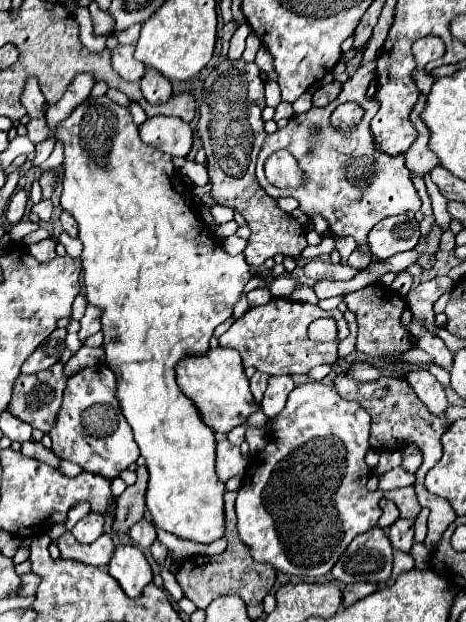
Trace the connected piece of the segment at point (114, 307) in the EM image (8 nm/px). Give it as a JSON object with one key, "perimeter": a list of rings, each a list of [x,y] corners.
{"perimeter":[[[87,96],[87,100],[81,102],[79,106],[75,106],[73,112],[57,126],[55,140],[59,140],[63,144],[63,150],[65,150],[65,158],[63,158],[65,172],[63,172],[63,180],[61,180],[61,186],[63,186],[61,206],[63,206],[63,210],[71,212],[79,224],[79,240],[83,242],[81,260],[83,260],[83,276],[85,276],[85,294],[87,294],[89,304],[103,308],[101,322],[103,322],[103,334],[105,334],[107,364],[117,376],[117,398],[121,402],[121,410],[123,410],[129,426],[133,428],[133,436],[135,436],[135,442],[141,450],[141,456],[147,460],[147,470],[149,470],[147,508],[153,516],[153,524],[155,524],[155,528],[161,528],[169,534],[175,534],[177,538],[193,540],[199,544],[211,544],[211,542],[225,536],[225,512],[223,512],[225,482],[221,482],[215,474],[215,434],[209,426],[203,424],[193,402],[179,390],[179,386],[175,382],[173,366],[185,354],[205,354],[209,350],[209,340],[213,336],[213,330],[231,316],[235,302],[239,300],[245,284],[255,276],[255,272],[245,262],[243,254],[229,256],[223,250],[223,246],[215,240],[215,236],[207,228],[203,228],[205,224],[199,220],[199,216],[195,214],[195,208],[193,208],[193,194],[187,188],[187,184],[183,182],[183,178],[175,172],[171,156],[149,146],[149,144],[145,144],[139,138],[139,128],[133,124],[131,112],[127,108],[115,104],[107,96],[101,96],[101,98]]]}

